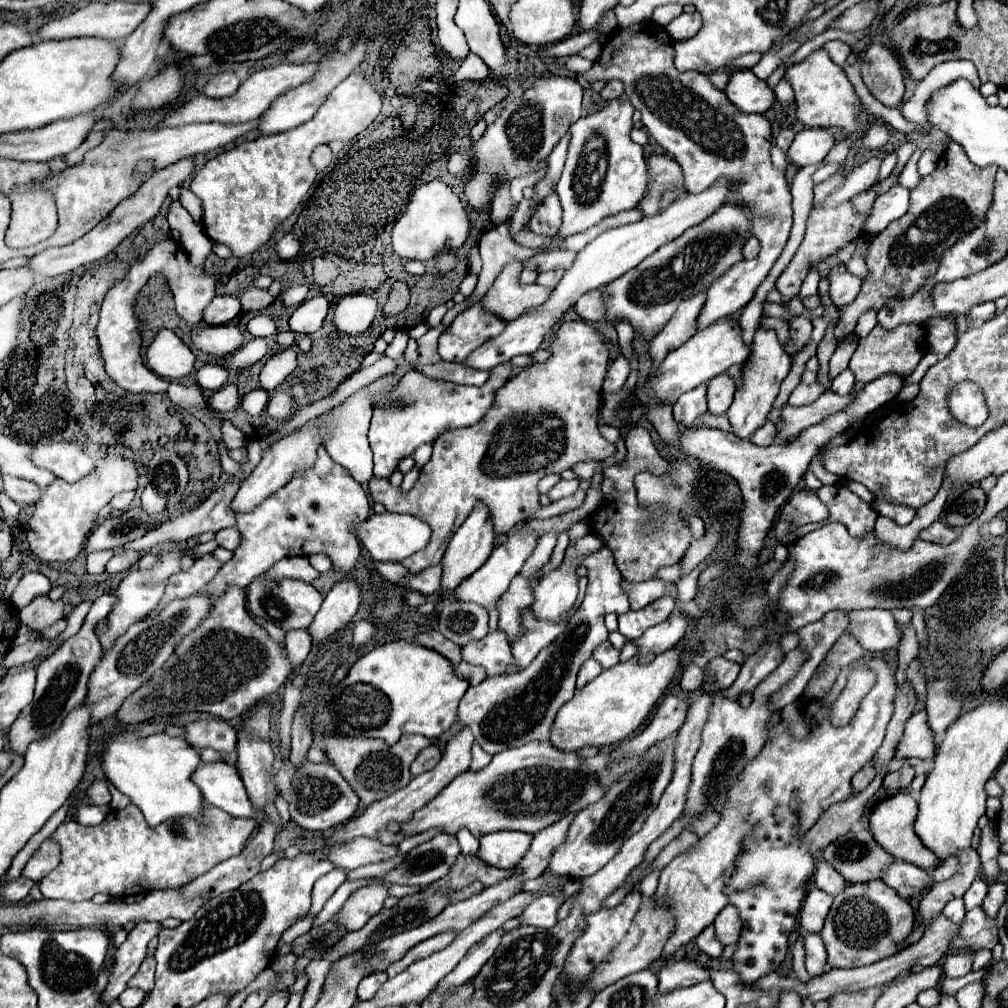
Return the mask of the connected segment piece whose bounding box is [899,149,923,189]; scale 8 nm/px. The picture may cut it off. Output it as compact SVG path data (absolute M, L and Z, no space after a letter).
M917 149L909 161L907 161L905 169L903 169L903 171L901 171L901 175L899 175L899 185L907 187L907 189L913 189L913 187L921 181L921 175L917 173L917 162L922 153L923 151L921 149Z

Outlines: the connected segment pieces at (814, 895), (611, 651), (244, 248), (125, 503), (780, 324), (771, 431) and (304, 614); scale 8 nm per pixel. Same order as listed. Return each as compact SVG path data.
M809 887L805 893L805 901L799 909L799 925L805 931L819 933L821 923L825 921L825 915L829 913L829 907L833 903L833 897L825 891L819 891L817 887Z
M605 641L601 647L597 647L597 651L593 651L593 659L599 661L603 669L609 669L619 663L619 651L609 641Z
M353 73L331 91L315 117L303 125L241 143L209 159L191 181L191 191L203 201L205 233L213 241L229 245L235 257L259 251L313 185L317 171L309 163L311 151L319 143L357 137L375 121L381 107L381 95L361 75Z
M125 491L125 493L115 495L115 497L113 497L113 501L111 501L109 505L111 505L113 509L117 509L117 511L123 511L123 509L129 509L129 505L131 505L133 497L135 497L135 493L133 493L133 491Z
M765 317L765 319L761 319L761 325L763 325L763 327L769 327L769 329L775 329L775 331L777 331L777 337L779 337L781 343L787 341L787 337L789 337L789 325L787 325L783 319Z
M765 421L765 425L763 427L759 427L755 433L753 433L753 437L751 437L751 441L755 443L755 445L773 445L773 441L775 441L775 435L777 435L777 425L773 423L773 421Z
M265 575L255 577L249 585L247 585L247 607L255 617L263 617L271 623L275 623L277 627L281 627L283 631L289 629L299 629L299 627L309 627L309 623L313 623L313 617L317 615L323 597L319 595L319 591L299 579L281 579L281 581L269 581Z

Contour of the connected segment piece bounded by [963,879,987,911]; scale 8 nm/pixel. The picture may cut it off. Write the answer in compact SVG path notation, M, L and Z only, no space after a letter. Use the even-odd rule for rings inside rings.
M975 879L973 885L969 887L969 891L963 895L963 899L965 899L965 909L969 911L969 909L973 907L973 903L983 903L985 895L987 895L987 883L981 881L981 879Z

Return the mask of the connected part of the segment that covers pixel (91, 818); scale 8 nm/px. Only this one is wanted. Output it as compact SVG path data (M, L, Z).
M87 803L75 809L75 821L81 825L99 825L107 813L109 813L109 807L97 807Z

